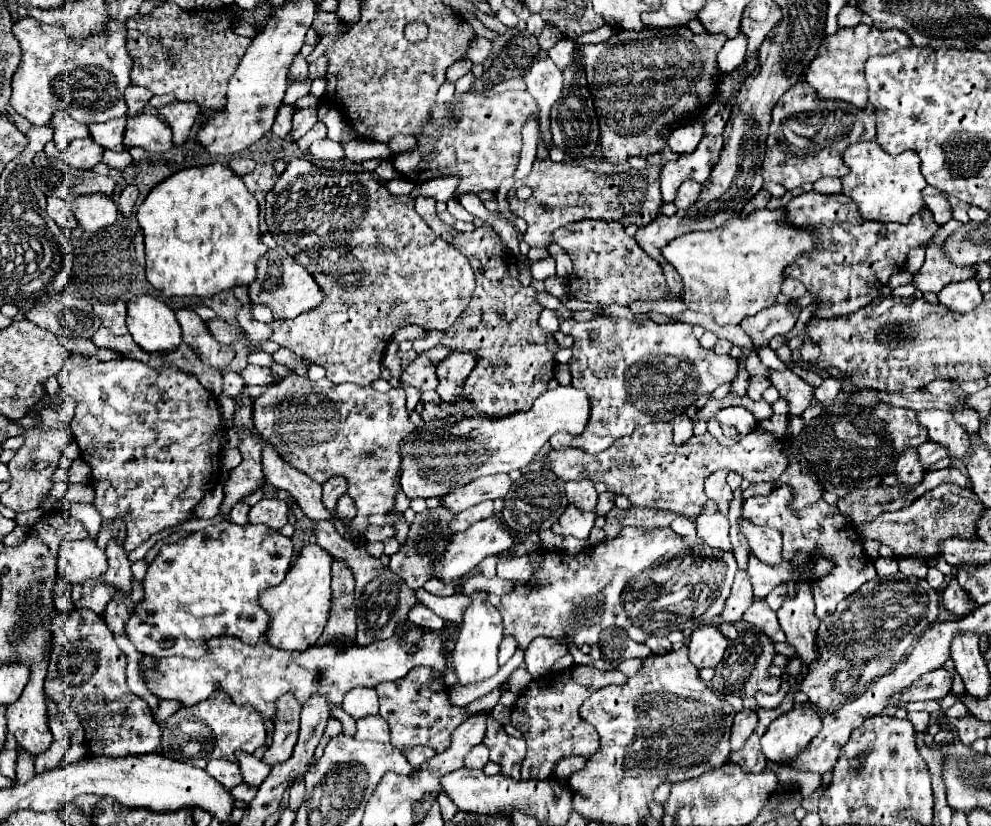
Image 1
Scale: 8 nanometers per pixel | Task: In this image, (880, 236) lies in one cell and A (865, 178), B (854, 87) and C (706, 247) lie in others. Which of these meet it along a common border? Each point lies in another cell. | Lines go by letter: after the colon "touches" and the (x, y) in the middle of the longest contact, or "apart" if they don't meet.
A: touches (878, 220)
B: apart
C: touches (801, 225)

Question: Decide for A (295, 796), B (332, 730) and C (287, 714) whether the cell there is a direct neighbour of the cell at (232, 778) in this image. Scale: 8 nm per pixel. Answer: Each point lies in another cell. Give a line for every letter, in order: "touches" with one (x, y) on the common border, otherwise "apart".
A: apart
B: apart
C: apart

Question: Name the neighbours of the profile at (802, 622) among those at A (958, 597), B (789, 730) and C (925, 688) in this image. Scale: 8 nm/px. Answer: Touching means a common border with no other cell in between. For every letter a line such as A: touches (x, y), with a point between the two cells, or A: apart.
A: apart
B: apart
C: apart

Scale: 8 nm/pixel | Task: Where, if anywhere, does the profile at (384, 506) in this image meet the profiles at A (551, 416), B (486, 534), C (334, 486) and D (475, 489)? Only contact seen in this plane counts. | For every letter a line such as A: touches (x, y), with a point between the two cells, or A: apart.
A: touches (401, 444)
B: apart
C: touches (339, 476)
D: apart

